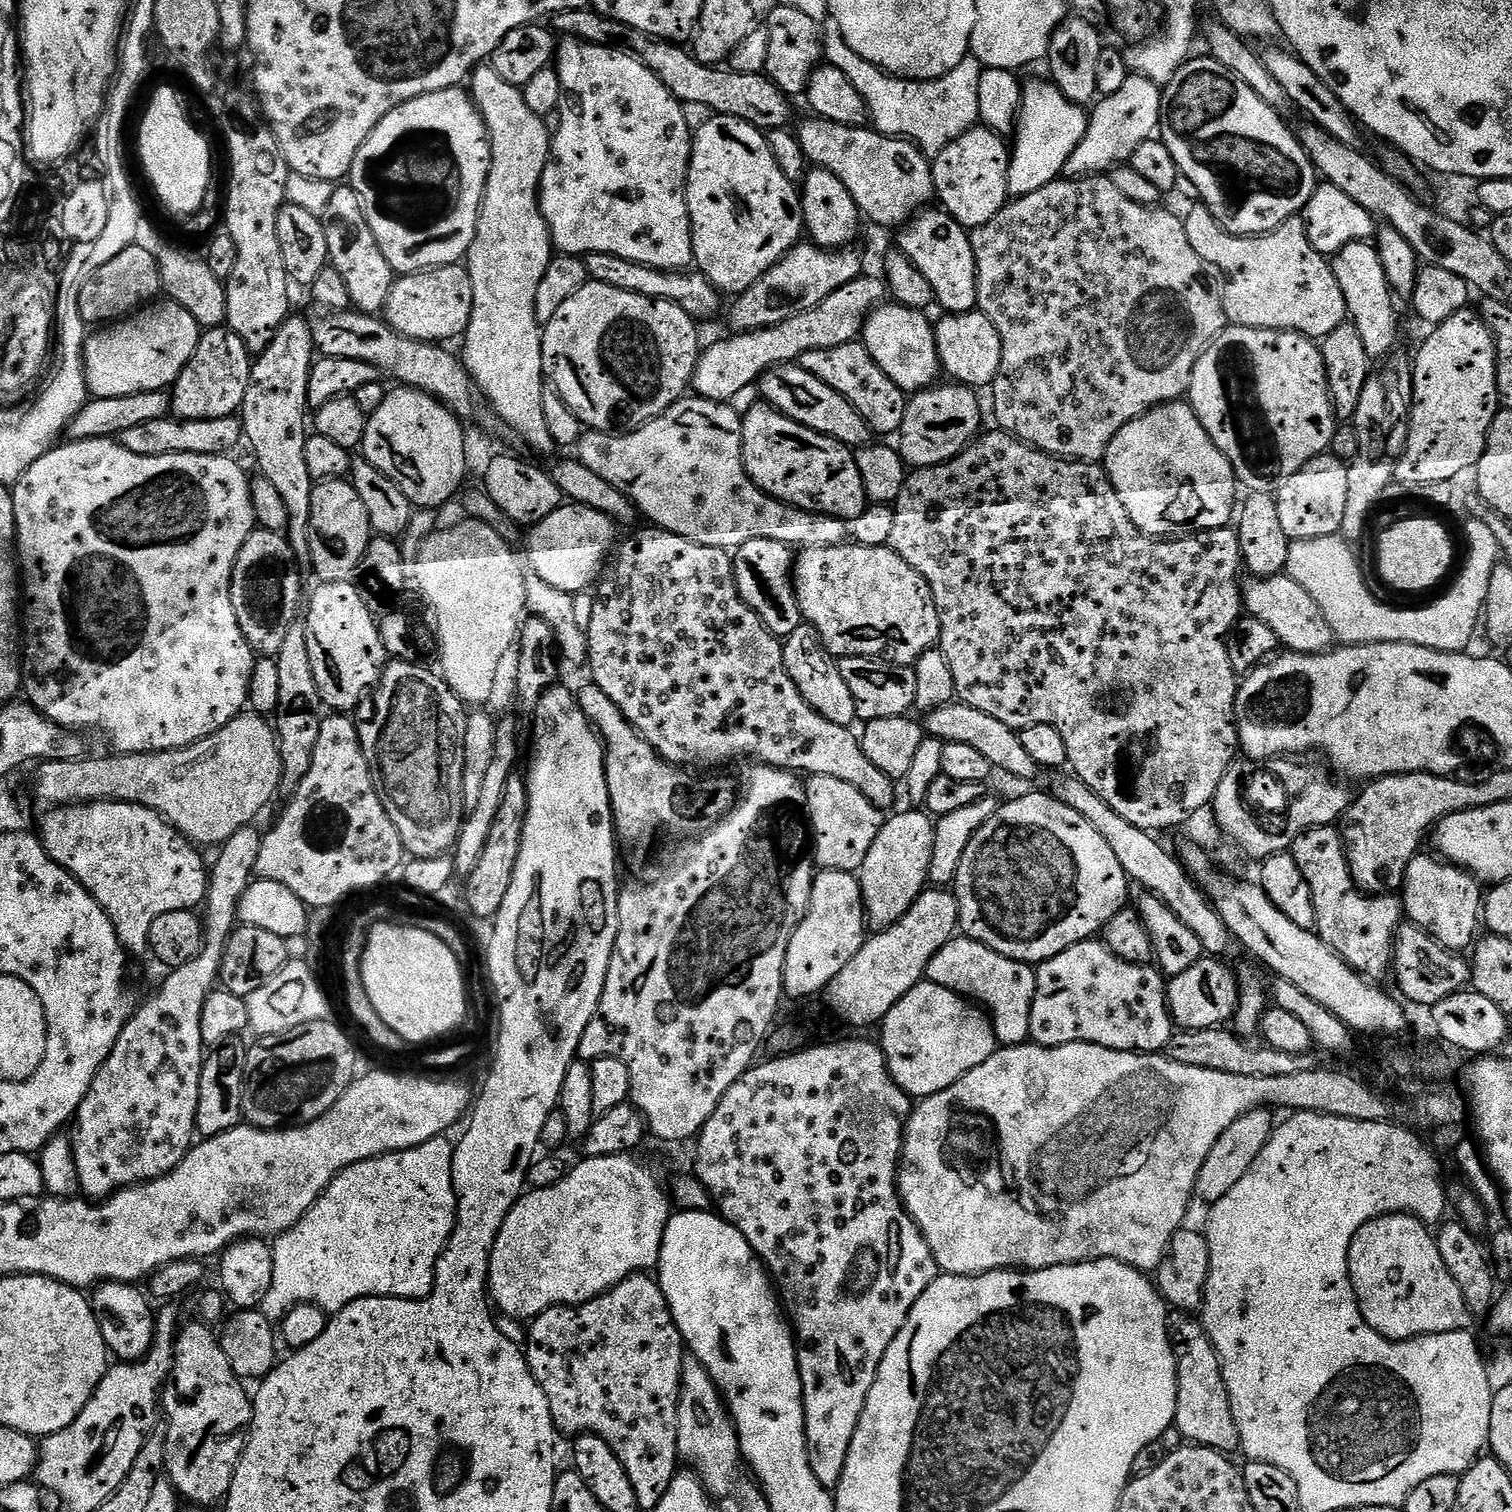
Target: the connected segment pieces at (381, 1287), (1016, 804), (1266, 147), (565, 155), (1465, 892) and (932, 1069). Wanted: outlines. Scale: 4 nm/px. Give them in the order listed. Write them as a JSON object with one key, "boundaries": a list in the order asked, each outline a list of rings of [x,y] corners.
{"boundaries":[[[[436,1136],[417,1148],[375,1156],[339,1172],[308,1213],[289,1232],[275,1237],[271,1245],[273,1281],[260,1307],[265,1318],[280,1322],[285,1313],[300,1304],[312,1304],[327,1314],[335,1314],[367,1296],[425,1300],[436,1285],[436,1263],[456,1225],[453,1147],[451,1139]]],[[[1047,791],[1046,793],[1028,792],[1025,796],[1010,801],[1009,804],[1007,802],[1001,803],[1000,809],[994,814],[994,818],[990,818],[990,822],[983,824],[974,834],[974,838],[970,838],[970,846],[966,846],[966,854],[962,854],[962,866],[958,866],[954,885],[954,895],[960,907],[958,928],[967,939],[982,942],[986,946],[990,946],[990,950],[994,950],[1006,958],[1020,960],[1023,964],[1039,966],[1045,960],[1062,954],[1062,950],[1066,950],[1075,944],[1081,944],[1084,940],[1093,939],[1097,934],[1103,933],[1105,926],[1110,922],[1110,918],[1114,918],[1114,914],[1118,914],[1129,903],[1128,886],[1130,887],[1129,876],[1119,864],[1118,858],[1115,857],[1109,843],[1087,821],[1087,818]]],[[[1211,58],[1196,59],[1189,59],[1188,63],[1183,64],[1176,71],[1172,81],[1163,85],[1158,129],[1159,139],[1164,141],[1166,150],[1170,150],[1174,162],[1180,167],[1180,175],[1186,177],[1190,182],[1194,182],[1194,186],[1198,186],[1199,203],[1207,206],[1210,214],[1214,214],[1214,218],[1226,232],[1229,232],[1231,236],[1263,236],[1265,232],[1273,232],[1282,222],[1303,213],[1306,202],[1310,202],[1318,183],[1316,168],[1306,154],[1306,150],[1300,145],[1300,139],[1297,138],[1295,131],[1284,125],[1284,120],[1280,117],[1283,115],[1277,109],[1266,106],[1266,102],[1262,102],[1262,98],[1258,98],[1258,94],[1254,94],[1254,90],[1250,90],[1250,86],[1246,86],[1246,82],[1242,82],[1242,78],[1238,78],[1230,70],[1226,70],[1226,66],[1222,66],[1222,62]]],[[[564,38],[559,41],[554,57],[554,67],[562,82],[562,96],[559,110],[562,126],[558,134],[551,137],[552,151],[548,164],[540,179],[540,209],[548,224],[548,232],[557,253],[565,256],[583,257],[590,252],[605,252],[635,264],[645,264],[651,268],[661,268],[663,272],[679,272],[693,263],[692,227],[688,217],[688,167],[692,157],[693,129],[686,126],[684,105],[674,99],[670,90],[638,58],[606,46],[585,44],[583,40]]],[[[1418,854],[1406,870],[1402,903],[1405,917],[1435,938],[1446,950],[1467,953],[1482,924],[1482,885],[1476,877],[1439,855]]],[[[927,982],[916,984],[893,1006],[890,1014],[883,1018],[883,1028],[884,1033],[878,1036],[878,1040],[884,1049],[888,1069],[900,1089],[913,1098],[933,1096],[954,1086],[954,1082],[970,1074],[974,1066],[982,1066],[982,1062],[993,1056],[998,1047],[991,1019],[975,1003],[957,992]]]]}

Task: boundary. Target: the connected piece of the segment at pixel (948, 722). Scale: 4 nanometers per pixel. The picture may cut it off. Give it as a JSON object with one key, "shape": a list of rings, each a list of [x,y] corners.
{"shape":[[[953,702],[939,708],[934,712],[927,713],[926,732],[931,739],[938,740],[944,744],[950,742],[962,742],[966,746],[974,746],[985,758],[990,761],[993,769],[1009,772],[1020,780],[1032,780],[1038,775],[1038,769],[1034,758],[1022,750],[1019,731],[1006,722],[998,722],[998,718],[990,718],[983,710],[974,710],[974,706]]]}

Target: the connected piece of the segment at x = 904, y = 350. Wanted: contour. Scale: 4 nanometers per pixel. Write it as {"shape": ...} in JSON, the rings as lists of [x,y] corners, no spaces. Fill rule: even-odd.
{"shape":[[[895,302],[881,303],[868,315],[864,323],[862,343],[870,350],[870,358],[886,370],[886,375],[906,394],[923,392],[937,383],[936,375],[941,375],[936,330],[933,321],[927,320],[924,312],[907,308]]]}

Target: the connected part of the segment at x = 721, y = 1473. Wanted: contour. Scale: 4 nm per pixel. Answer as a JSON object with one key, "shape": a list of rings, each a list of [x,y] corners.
{"shape":[[[688,1358],[684,1361],[684,1373],[680,1383],[680,1409],[678,1410],[678,1450],[680,1451],[679,1459],[683,1463],[685,1460],[688,1463],[685,1465],[694,1469],[709,1496],[713,1498],[732,1496],[743,1486],[744,1480],[740,1477],[740,1464],[742,1468],[740,1439],[736,1433],[736,1425],[733,1424],[728,1406],[723,1396],[720,1395],[720,1391],[716,1389],[716,1384],[710,1378],[710,1374],[695,1358]]]}

